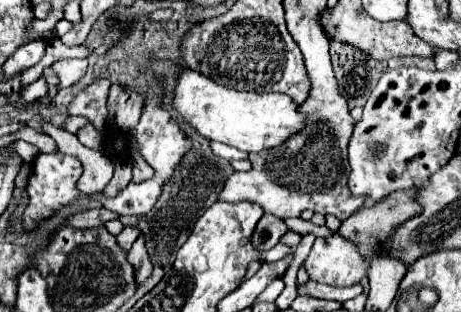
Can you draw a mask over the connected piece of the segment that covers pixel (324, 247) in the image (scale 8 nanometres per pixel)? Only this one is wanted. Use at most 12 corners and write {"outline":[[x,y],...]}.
{"outline":[[315,239],[303,267],[313,281],[351,287],[369,259],[355,241]]}

